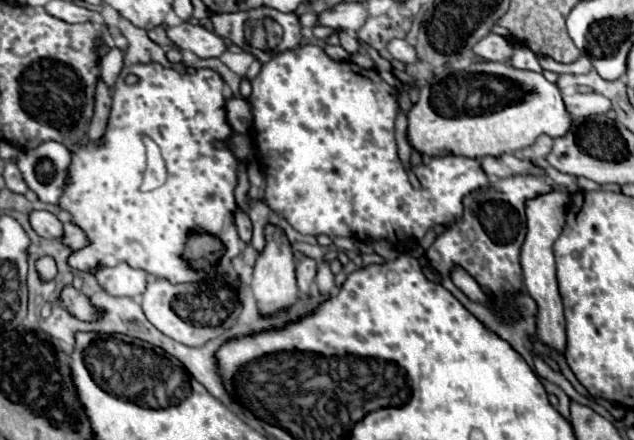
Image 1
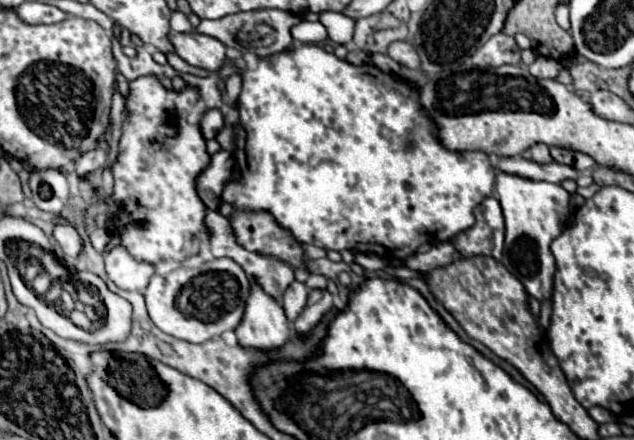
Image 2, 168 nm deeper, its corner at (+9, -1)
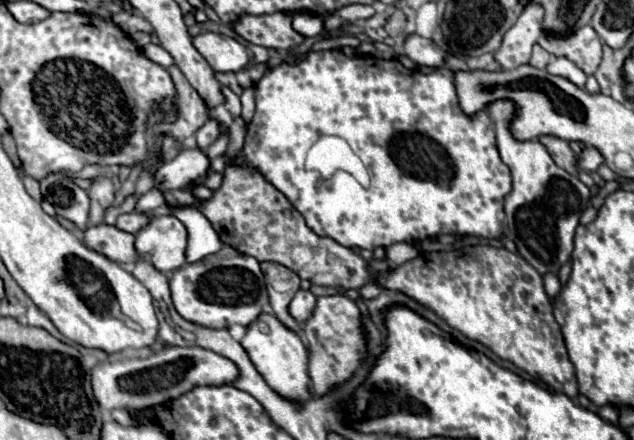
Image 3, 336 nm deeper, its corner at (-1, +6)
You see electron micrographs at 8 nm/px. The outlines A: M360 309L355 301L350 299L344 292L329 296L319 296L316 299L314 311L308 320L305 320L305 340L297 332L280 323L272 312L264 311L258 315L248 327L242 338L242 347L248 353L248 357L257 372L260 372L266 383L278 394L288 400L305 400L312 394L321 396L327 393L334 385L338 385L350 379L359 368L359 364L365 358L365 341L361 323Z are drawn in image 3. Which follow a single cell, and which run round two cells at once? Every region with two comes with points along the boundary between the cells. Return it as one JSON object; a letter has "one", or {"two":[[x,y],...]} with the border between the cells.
{"A":{"two":[[304,340],[308,355],[307,373],[312,393]]}}

